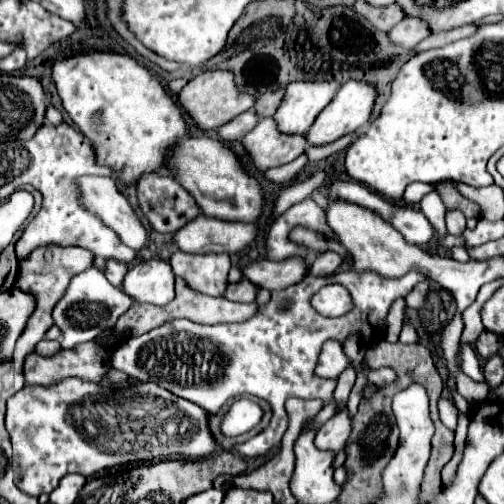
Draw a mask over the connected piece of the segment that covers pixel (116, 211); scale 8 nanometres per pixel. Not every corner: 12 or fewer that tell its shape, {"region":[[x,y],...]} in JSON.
{"region":[[80,178],[88,210],[140,252],[148,230],[116,180]]}

